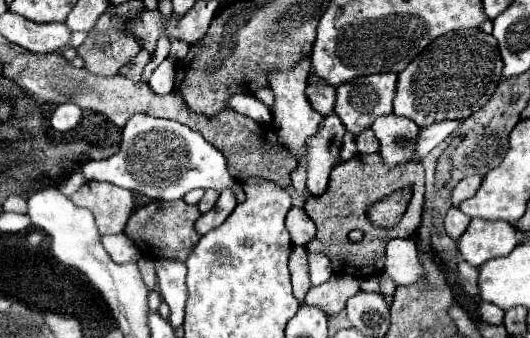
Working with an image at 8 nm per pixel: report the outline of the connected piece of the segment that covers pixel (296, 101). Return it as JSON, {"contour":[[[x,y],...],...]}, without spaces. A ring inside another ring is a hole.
{"contour":[[[302,58],[294,66],[294,70],[270,74],[270,88],[274,92],[274,106],[270,110],[272,110],[274,126],[278,130],[278,142],[282,142],[282,146],[290,146],[290,152],[294,154],[294,158],[298,158],[298,166],[292,174],[292,186],[298,194],[306,192],[306,162],[302,162],[302,146],[306,146],[306,138],[310,138],[310,134],[318,134],[318,126],[322,126],[322,114],[318,114],[310,106],[304,94],[308,72],[310,72],[310,58]]]}

